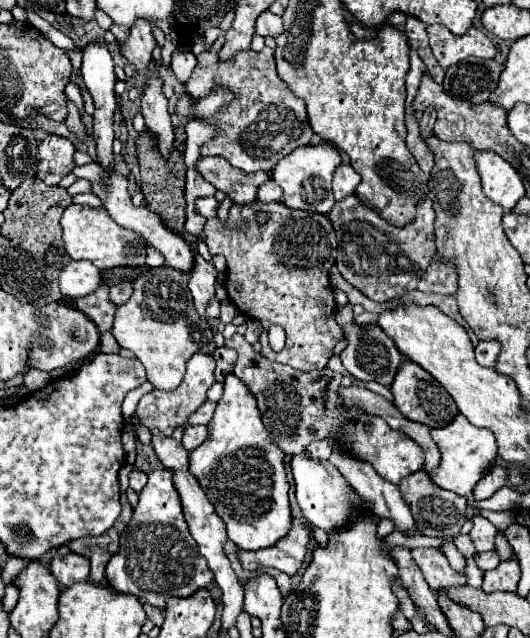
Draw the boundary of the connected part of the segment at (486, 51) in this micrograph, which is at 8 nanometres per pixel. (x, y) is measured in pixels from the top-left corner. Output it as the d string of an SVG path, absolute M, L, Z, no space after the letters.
M435 24L435 26L427 26L427 34L429 34L429 46L433 50L433 56L443 70L469 56L477 56L477 58L495 56L493 42L473 26L463 36L455 36L445 26Z

